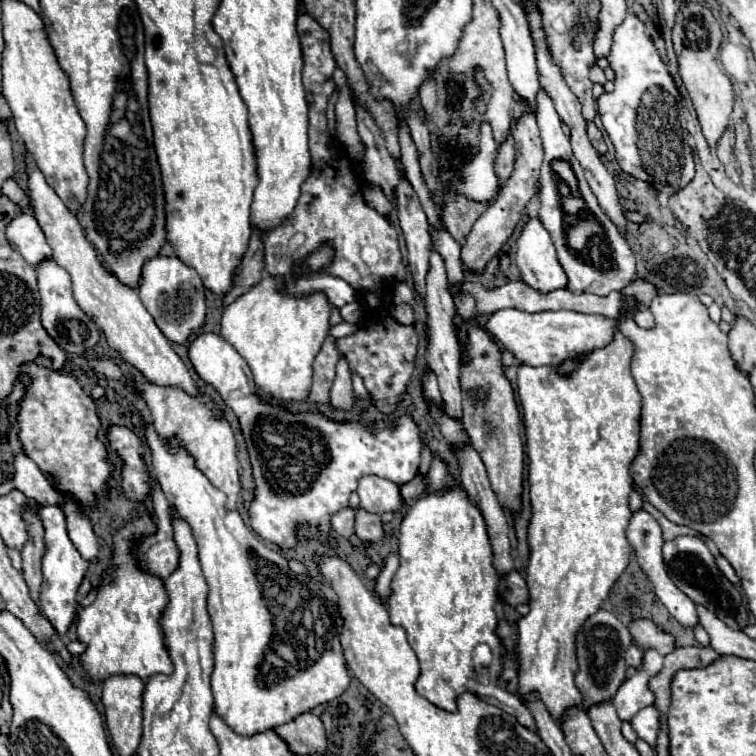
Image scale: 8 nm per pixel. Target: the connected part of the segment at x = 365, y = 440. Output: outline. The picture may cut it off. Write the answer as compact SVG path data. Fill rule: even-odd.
M200 334L188 344L188 350L190 350L190 360L198 376L206 384L212 384L218 390L222 400L234 410L234 414L240 420L240 428L246 440L246 448L248 448L250 464L254 472L254 484L256 484L254 500L250 504L250 526L266 542L272 542L278 548L296 548L296 534L300 526L312 526L322 534L322 542L326 546L336 548L330 518L348 506L348 498L356 490L360 478L368 474L376 474L402 486L418 474L422 440L420 440L420 428L410 418L410 414L400 414L400 416L376 420L370 424L364 424L360 420L338 422L338 420L324 416L322 412L298 412L296 414L280 406L274 406L270 402L264 402L254 392L254 376L248 370L246 360L222 336Z

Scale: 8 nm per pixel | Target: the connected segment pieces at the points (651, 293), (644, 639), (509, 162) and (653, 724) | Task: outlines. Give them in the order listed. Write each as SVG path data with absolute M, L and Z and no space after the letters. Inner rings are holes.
M636 280L630 286L626 286L622 292L634 292L634 296L638 296L638 300L642 300L642 306L650 306L650 300L656 296L656 288L650 288L650 284L646 284L646 280Z
M634 618L628 624L628 630L632 634L632 638L636 640L638 646L642 646L644 650L648 648L656 648L662 656L674 652L676 644L674 644L674 636L664 632L656 622L652 622L650 618Z
M508 134L508 140L506 140L506 144L502 144L496 164L494 164L494 172L498 176L498 186L502 186L506 182L506 178L512 172L512 166L514 166L514 140L512 140L512 134Z
M646 706L642 708L632 720L630 720L632 728L636 730L636 734L648 742L652 748L656 746L656 738L660 732L660 712L656 710L656 706Z

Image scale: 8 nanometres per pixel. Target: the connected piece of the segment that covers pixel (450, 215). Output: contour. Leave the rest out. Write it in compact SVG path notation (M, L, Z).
M456 196L454 200L446 200L442 218L446 220L446 226L448 226L450 234L454 236L454 240L464 244L474 222L480 218L480 214L488 206L490 206L490 202L476 202L476 200L464 198L464 196Z

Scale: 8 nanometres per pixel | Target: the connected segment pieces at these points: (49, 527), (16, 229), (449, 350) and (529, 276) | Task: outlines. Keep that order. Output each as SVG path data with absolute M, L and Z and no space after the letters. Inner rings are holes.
M38 506L38 514L44 522L44 556L42 556L42 588L40 588L40 608L44 616L50 616L50 622L54 624L54 628L58 628L58 632L66 634L68 626L74 620L76 614L76 594L78 594L78 586L88 570L88 562L80 556L80 552L76 550L74 542L68 538L68 530L66 530L66 516L62 512L60 506Z
M18 214L10 222L6 236L10 246L16 248L22 254L22 258L34 268L40 262L52 258L52 248L48 246L44 232L32 214Z
M432 250L430 256L430 272L426 278L426 314L428 314L428 328L430 328L430 342L426 346L426 362L430 364L432 372L438 378L438 386L442 392L442 400L446 404L446 412L454 412L454 416L462 418L460 414L460 384L458 384L458 376L460 376L460 348L458 348L458 338L454 332L454 300L448 292L448 280L446 280L446 268L442 264L442 258L438 256L438 252Z
M538 194L530 200L530 204L526 206L526 214L530 216L528 224L524 226L516 246L518 246L518 252L516 252L516 262L518 262L518 268L522 272L522 278L528 286L532 286L534 290L542 292L542 294L548 294L548 292L554 292L554 290L562 290L568 286L568 278L566 278L566 272L562 270L558 258L556 258L556 250L554 250L554 244L550 240L550 234L546 232L546 228L542 226L542 222L538 220L538 208L540 208L540 200L538 200Z

